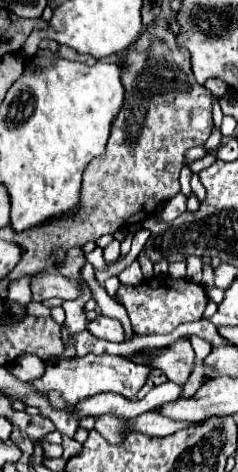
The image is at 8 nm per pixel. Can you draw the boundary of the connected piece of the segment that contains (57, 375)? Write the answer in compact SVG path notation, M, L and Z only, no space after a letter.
M85 355L85 357L75 357L75 359L59 359L59 361L47 361L45 363L45 375L41 379L31 381L31 385L41 391L47 393L51 389L59 391L67 405L75 407L75 403L93 397L97 393L119 393L125 399L135 399L137 391L143 387L147 373L151 371L151 367L147 365L135 365L129 359L121 357L121 355Z

